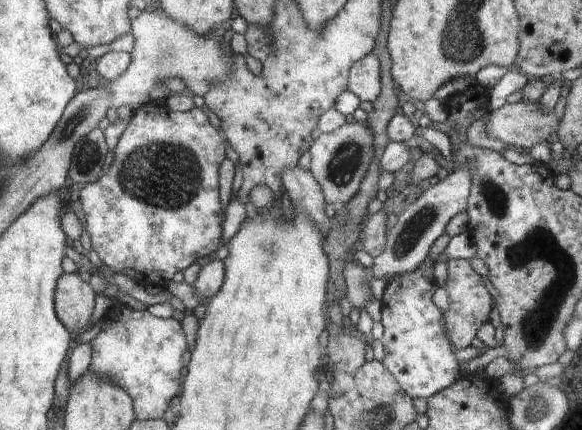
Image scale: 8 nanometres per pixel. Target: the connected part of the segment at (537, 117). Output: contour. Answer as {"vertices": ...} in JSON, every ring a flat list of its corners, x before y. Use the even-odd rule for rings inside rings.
{"vertices":[[507,102,489,115,486,133,489,131,493,138,507,145,527,149,547,143,557,125,554,109,546,110,539,102]]}

